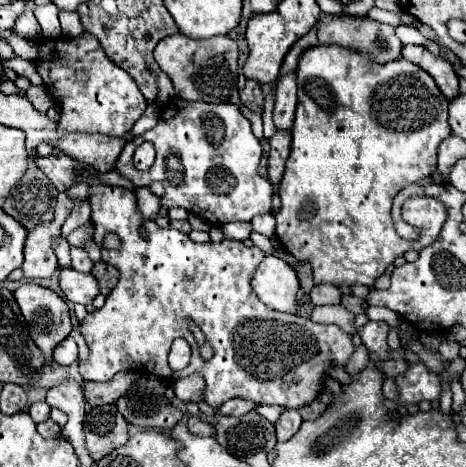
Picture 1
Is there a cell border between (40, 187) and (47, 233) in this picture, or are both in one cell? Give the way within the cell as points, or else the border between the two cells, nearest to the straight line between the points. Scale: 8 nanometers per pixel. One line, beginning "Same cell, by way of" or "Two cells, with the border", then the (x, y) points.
Two cells, with the border (29, 231), (33, 230), (37, 225), (42, 225), (43, 223), (51, 222), (55, 218), (56, 198), (58, 197), (59, 193)

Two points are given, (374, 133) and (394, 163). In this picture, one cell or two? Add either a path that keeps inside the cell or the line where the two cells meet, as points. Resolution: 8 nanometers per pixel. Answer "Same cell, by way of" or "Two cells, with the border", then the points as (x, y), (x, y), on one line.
Same cell, by way of (371, 139)

